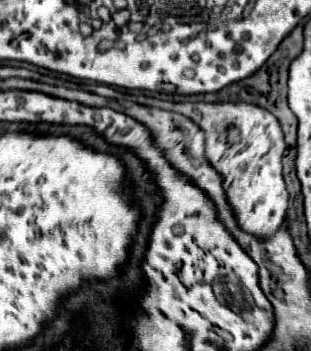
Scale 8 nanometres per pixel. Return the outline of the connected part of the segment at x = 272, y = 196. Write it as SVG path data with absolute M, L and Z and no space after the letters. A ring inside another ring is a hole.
M150 97L148 105L178 111L202 125L202 129L206 131L206 157L226 179L224 187L240 221L240 227L246 233L254 233L254 237L270 237L274 229L280 227L290 197L282 175L282 157L286 143L278 119L268 109L242 101L172 103Z

